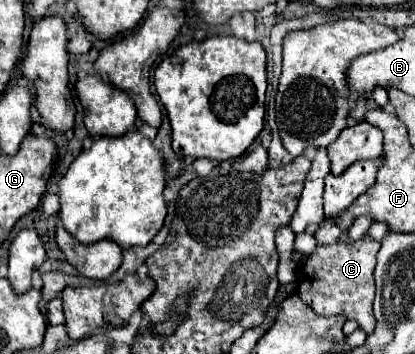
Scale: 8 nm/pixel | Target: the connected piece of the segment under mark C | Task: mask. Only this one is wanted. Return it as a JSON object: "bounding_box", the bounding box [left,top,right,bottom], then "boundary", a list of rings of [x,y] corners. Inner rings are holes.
{"bounding_box":[297,236,379,334],"boundary":[[[363,236],[355,242],[335,242],[335,244],[321,244],[315,248],[315,256],[311,254],[301,266],[297,276],[297,294],[299,298],[313,308],[319,316],[335,316],[343,314],[349,320],[357,320],[359,328],[363,328],[367,334],[375,328],[375,316],[373,316],[373,296],[375,296],[375,260],[379,252],[379,240],[373,240],[371,236]]]}

